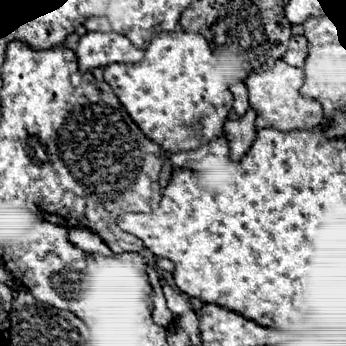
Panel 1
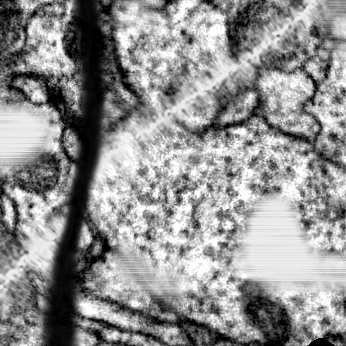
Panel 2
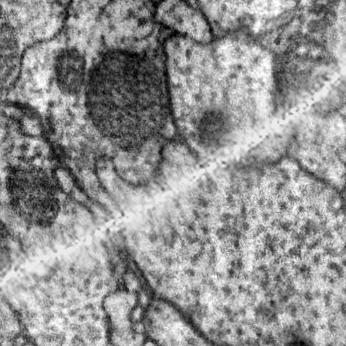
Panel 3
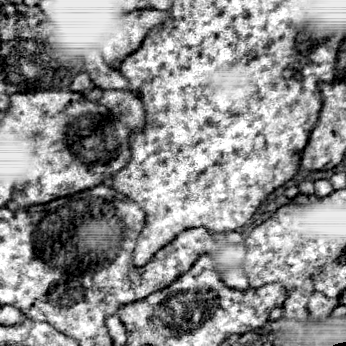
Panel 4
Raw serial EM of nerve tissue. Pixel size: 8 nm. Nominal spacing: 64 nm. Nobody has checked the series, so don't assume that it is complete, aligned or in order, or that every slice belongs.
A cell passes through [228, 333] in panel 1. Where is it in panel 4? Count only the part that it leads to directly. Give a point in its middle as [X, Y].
[329, 138]

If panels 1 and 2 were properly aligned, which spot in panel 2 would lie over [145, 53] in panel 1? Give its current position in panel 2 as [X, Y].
[166, 9]

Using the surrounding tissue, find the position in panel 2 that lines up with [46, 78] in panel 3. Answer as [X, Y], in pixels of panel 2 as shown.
[54, 42]

